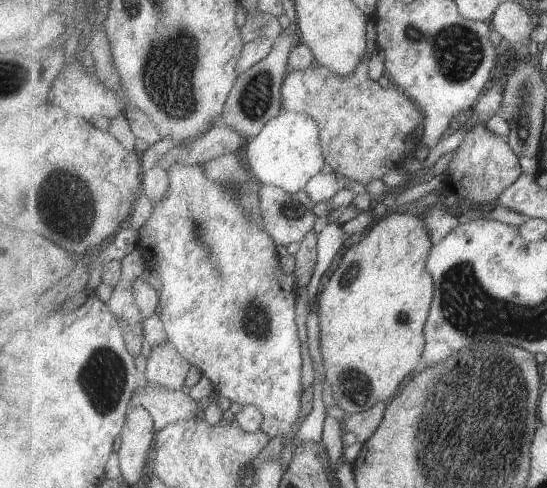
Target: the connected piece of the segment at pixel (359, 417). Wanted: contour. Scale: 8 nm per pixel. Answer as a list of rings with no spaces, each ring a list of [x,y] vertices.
[[[378,402],[377,406],[373,406],[373,408],[365,412],[352,415],[346,414],[342,420],[345,433],[353,432],[357,441],[361,443],[367,442],[381,426],[388,403]]]

